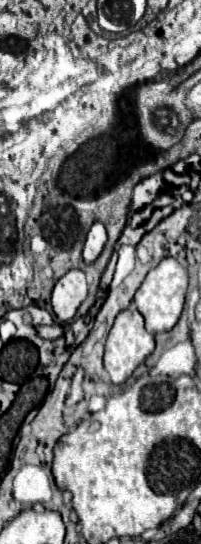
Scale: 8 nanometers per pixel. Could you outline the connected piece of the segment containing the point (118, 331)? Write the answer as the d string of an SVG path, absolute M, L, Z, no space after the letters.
M134 308L122 310L106 340L104 368L110 380L114 384L124 384L152 350L154 336L146 332L142 314Z

